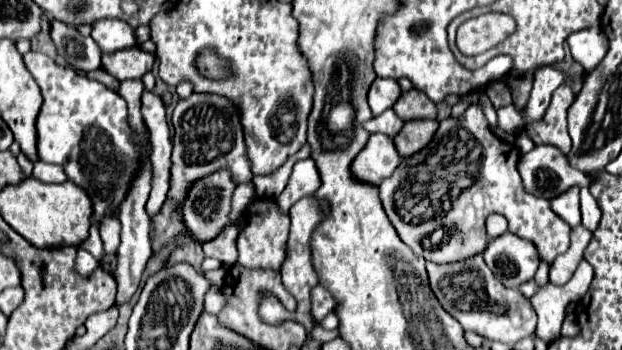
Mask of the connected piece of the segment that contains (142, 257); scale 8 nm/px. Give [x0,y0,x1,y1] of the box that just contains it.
[114,156,152,304]

